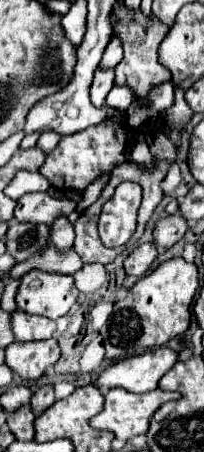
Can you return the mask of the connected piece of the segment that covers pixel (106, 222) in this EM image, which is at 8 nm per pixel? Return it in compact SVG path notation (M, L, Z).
M122 182L111 200L103 206L99 218L99 238L107 248L123 246L135 232L137 210L141 204L141 186Z

